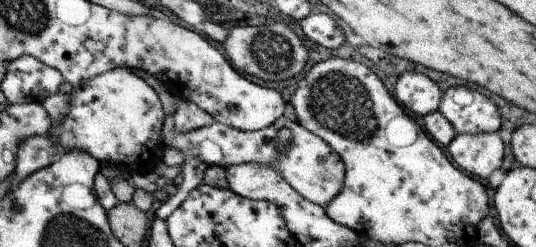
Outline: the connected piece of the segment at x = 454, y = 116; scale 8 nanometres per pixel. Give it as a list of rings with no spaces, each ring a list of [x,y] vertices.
[[[464,83],[459,84],[459,86],[453,86],[447,92],[442,93],[438,111],[451,123],[457,134],[497,133],[499,128],[501,128],[501,115],[495,102],[489,100],[487,96],[477,90],[465,87]]]

